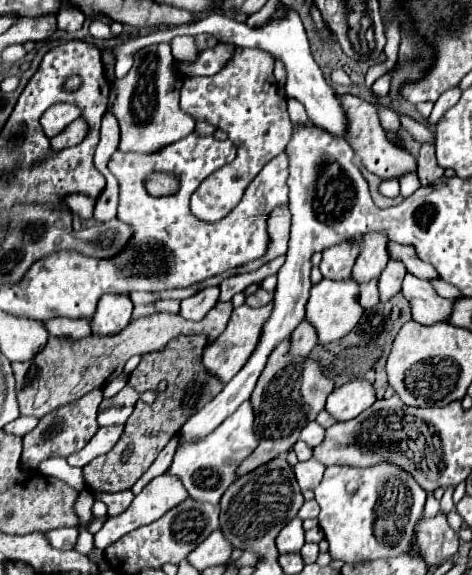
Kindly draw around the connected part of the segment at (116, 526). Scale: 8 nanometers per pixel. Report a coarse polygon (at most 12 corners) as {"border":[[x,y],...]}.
{"border":[[163,474],[95,534],[105,550],[187,500],[177,476]]}

